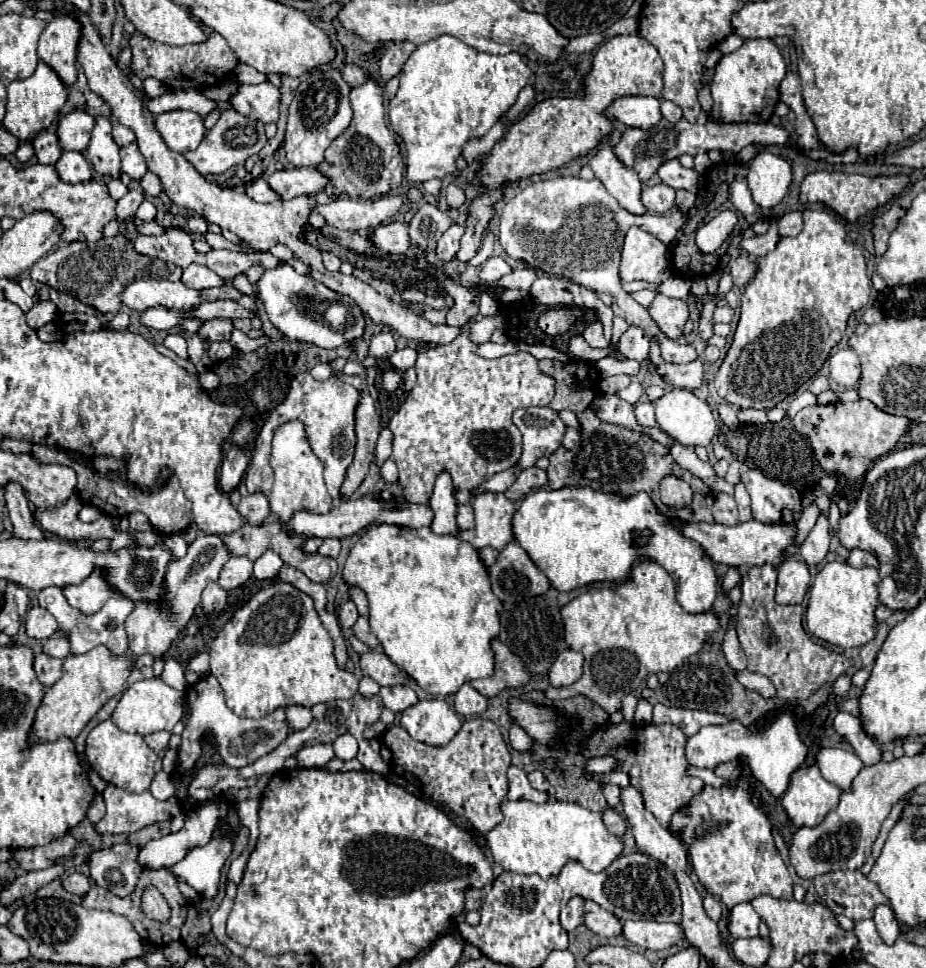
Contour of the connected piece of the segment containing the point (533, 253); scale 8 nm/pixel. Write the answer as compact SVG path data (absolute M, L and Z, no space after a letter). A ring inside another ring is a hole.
M548 177L530 183L522 193L512 197L500 213L498 241L502 249L514 261L522 263L528 269L544 271L554 277L566 277L586 289L608 293L614 303L614 315L624 317L630 325L638 325L646 331L648 337L656 335L662 347L662 359L666 363L688 363L698 355L692 345L670 341L656 329L648 311L638 305L620 285L618 263L626 231L632 225L648 229L664 245L672 247L676 233L686 223L682 211L672 211L664 215L632 215L622 209L616 199L606 191L600 179L584 181L580 177Z

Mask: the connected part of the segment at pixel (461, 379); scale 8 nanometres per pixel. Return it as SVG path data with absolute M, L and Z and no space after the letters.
M470 319L466 325L460 327L458 337L452 341L452 345L444 345L438 349L428 349L420 353L416 361L416 373L418 383L408 393L400 409L392 415L388 429L394 435L394 449L392 459L398 465L400 473L400 487L404 491L404 499L408 503L428 503L432 497L434 481L436 477L446 471L450 473L454 487L458 489L456 499L458 503L470 503L472 489L478 487L482 481L490 479L494 473L506 471L516 465L520 453L522 453L522 437L516 425L512 423L512 413L518 407L530 407L530 405L548 405L554 397L554 381L552 377L540 373L538 361L528 353L514 353L504 355L502 359L482 359L476 355L478 345L470 339L470 325L474 319Z

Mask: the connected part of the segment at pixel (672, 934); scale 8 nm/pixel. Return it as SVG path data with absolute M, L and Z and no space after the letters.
M622 921L622 935L642 949L660 951L682 939L682 927L656 921Z

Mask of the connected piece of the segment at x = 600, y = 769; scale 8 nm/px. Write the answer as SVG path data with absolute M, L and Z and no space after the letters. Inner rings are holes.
M604 755L604 757L590 759L588 765L586 765L586 769L592 771L592 773L612 773L612 771L616 771L618 765L620 765L618 759L614 759L612 755Z

